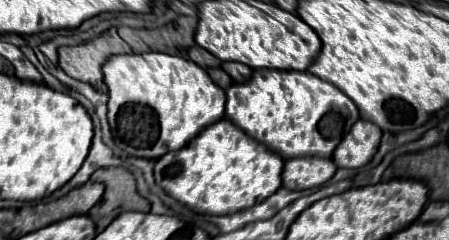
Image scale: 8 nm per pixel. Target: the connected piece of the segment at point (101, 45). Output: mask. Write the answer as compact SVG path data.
M103 34L79 46L61 46L59 48L61 70L75 80L81 80L81 82L91 84L93 88L99 88L99 92L105 92L107 86L103 82L101 66L109 56L117 54L117 50L113 50L109 42L111 38L115 36Z

